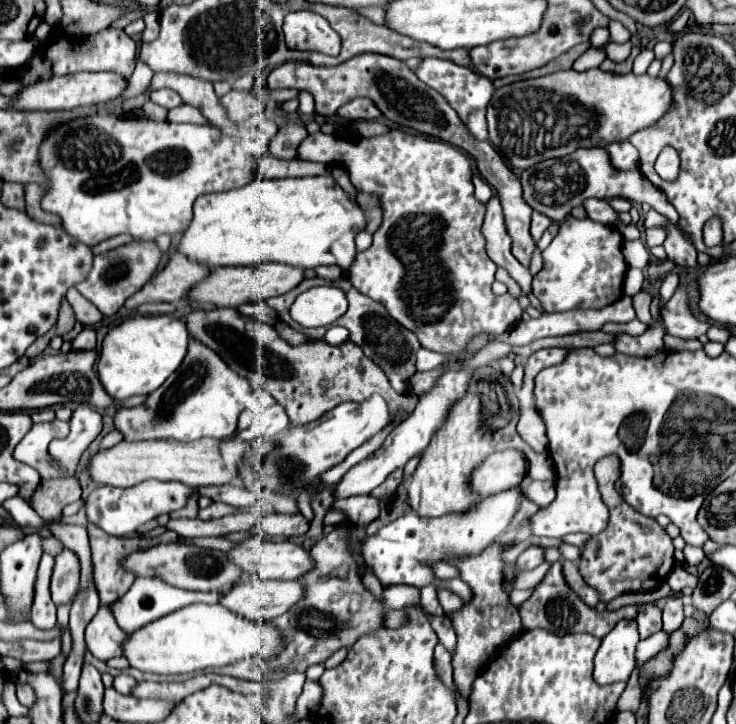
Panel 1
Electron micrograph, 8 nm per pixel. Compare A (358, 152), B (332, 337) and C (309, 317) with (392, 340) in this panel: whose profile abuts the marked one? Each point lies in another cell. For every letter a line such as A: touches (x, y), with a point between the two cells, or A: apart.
A: touches (385, 309)
B: touches (345, 328)
C: touches (345, 298)

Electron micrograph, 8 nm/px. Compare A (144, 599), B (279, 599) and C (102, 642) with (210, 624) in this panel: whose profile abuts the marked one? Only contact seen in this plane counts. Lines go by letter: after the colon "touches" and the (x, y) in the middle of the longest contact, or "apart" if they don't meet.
A: touches (171, 612)
B: touches (242, 616)
C: touches (121, 645)

